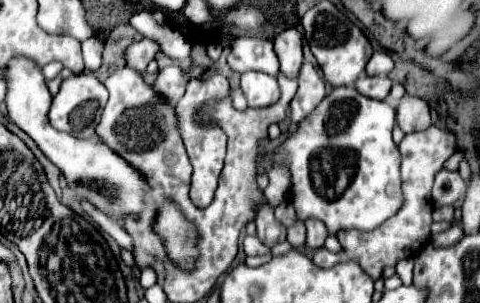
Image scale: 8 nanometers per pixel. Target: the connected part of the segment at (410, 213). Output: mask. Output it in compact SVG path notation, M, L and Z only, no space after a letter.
M430 126L428 130L406 134L404 140L398 144L400 150L400 176L402 176L402 194L404 202L400 210L390 216L384 224L380 224L374 230L340 230L336 234L338 242L342 244L342 252L334 254L326 248L314 250L312 262L320 268L332 268L338 262L346 262L354 258L366 274L370 274L374 280L382 276L384 266L394 266L398 260L414 256L430 238L430 224L432 224L432 180L434 174L442 168L444 160L448 160L456 148L454 148L454 134L448 130L440 130L436 126Z

